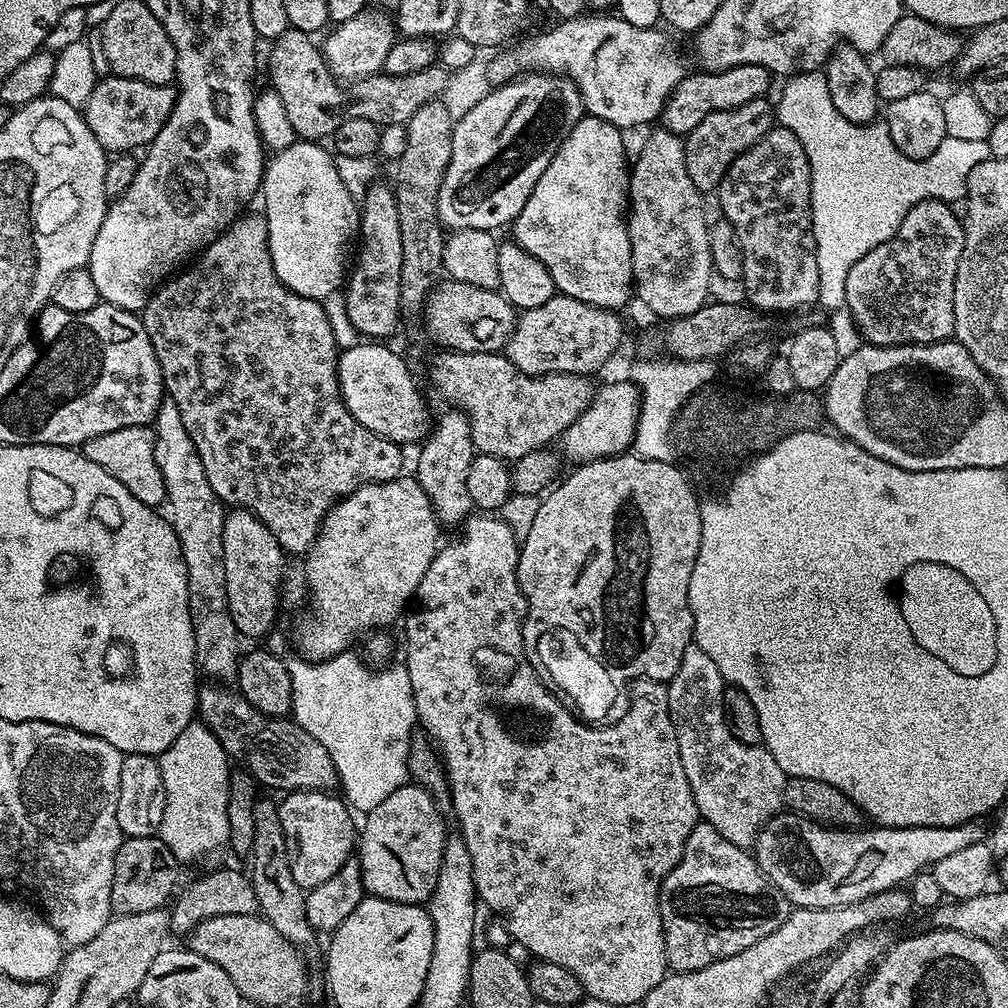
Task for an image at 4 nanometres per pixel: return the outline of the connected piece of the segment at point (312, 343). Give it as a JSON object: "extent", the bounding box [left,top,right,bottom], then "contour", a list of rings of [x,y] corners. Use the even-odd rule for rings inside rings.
{"extent":[142,215,405,546],"contour":[[[263,215],[237,216],[225,232],[221,232],[207,248],[203,249],[195,263],[188,267],[175,278],[161,284],[148,297],[148,304],[142,309],[144,329],[158,358],[167,399],[172,400],[174,406],[178,406],[178,411],[182,414],[182,426],[186,426],[186,434],[190,434],[190,442],[194,442],[198,458],[202,458],[202,470],[206,470],[206,478],[222,503],[254,513],[268,527],[270,534],[278,538],[282,546],[289,546],[288,544],[311,546],[316,541],[316,533],[320,531],[320,523],[324,521],[324,516],[338,501],[361,488],[363,484],[394,480],[405,471],[404,456],[400,453],[403,452],[401,445],[366,430],[366,426],[362,426],[362,422],[358,422],[354,414],[350,414],[340,393],[340,379],[336,373],[338,349],[334,330],[330,330],[330,318],[326,318],[326,310],[321,301],[311,300],[302,294],[294,294],[294,290],[287,288],[278,278],[274,262],[270,258],[268,223]]]}

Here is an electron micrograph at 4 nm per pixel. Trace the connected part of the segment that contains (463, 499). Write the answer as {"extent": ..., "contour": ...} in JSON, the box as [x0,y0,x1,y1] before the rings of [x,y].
{"extent":[414,411,474,526],"contour":[[[450,411],[452,412],[444,412],[438,416],[432,431],[419,445],[420,457],[416,460],[414,475],[426,498],[430,498],[432,508],[436,511],[436,519],[441,525],[460,526],[474,512],[470,489],[467,486],[467,475],[470,474],[474,449],[470,426],[463,411]]]}

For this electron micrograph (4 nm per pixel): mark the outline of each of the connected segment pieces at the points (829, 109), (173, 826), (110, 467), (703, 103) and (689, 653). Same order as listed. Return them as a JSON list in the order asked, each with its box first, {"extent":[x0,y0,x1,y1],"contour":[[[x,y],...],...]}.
[{"extent":[774,71,992,307],"contour":[[[823,71],[800,72],[797,76],[789,76],[783,81],[784,89],[780,92],[780,101],[774,104],[775,119],[779,127],[790,130],[802,142],[806,150],[806,158],[810,162],[810,178],[812,179],[812,229],[816,243],[818,258],[818,290],[819,307],[845,307],[846,278],[850,275],[854,262],[874,246],[882,246],[902,226],[902,218],[918,202],[923,200],[963,201],[968,191],[968,179],[974,166],[982,166],[982,162],[992,159],[992,151],[987,140],[959,139],[946,137],[942,146],[930,154],[925,160],[906,158],[894,146],[890,138],[888,125],[883,122],[855,124],[842,116],[834,108],[830,98],[830,86],[827,75]]]},{"extent":[158,722,230,861],"contour":[[[193,722],[174,738],[174,742],[158,757],[164,783],[164,813],[158,833],[170,846],[177,861],[196,860],[222,849],[228,843],[228,778],[230,757],[215,734],[202,722]]]},{"extent":[82,426,166,509],"contour":[[[126,426],[122,430],[110,430],[110,434],[98,434],[98,438],[90,438],[82,445],[82,451],[90,462],[102,466],[110,478],[118,478],[138,502],[159,509],[166,501],[166,482],[162,482],[162,470],[158,470],[158,462],[154,458],[154,442],[156,433],[148,426]]]},{"extent":[662,64,774,138],"contour":[[[739,64],[721,72],[696,70],[693,76],[692,73],[685,75],[684,79],[678,82],[678,86],[672,91],[672,96],[665,102],[662,126],[667,132],[684,138],[698,122],[714,111],[734,110],[735,107],[744,106],[754,99],[767,97],[772,80],[774,81],[773,73],[753,64]]]},{"extent":[666,643,785,850],"contour":[[[691,643],[682,654],[682,662],[676,675],[666,684],[668,690],[668,709],[672,725],[678,738],[678,754],[682,758],[682,770],[686,770],[686,782],[690,782],[690,790],[694,794],[694,802],[700,811],[700,820],[714,826],[726,842],[734,842],[734,846],[748,850],[755,845],[756,835],[760,829],[785,807],[784,782],[785,774],[782,766],[774,762],[774,754],[760,744],[743,744],[734,738],[728,728],[728,717],[724,715],[724,690],[726,681],[704,651]]]}]

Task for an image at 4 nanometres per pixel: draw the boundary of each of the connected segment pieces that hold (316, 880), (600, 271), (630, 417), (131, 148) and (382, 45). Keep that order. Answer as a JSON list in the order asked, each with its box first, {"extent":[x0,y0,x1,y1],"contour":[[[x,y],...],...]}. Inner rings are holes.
[{"extent":[278,790,358,890],"contour":[[[301,790],[287,793],[278,807],[294,882],[302,889],[311,890],[339,874],[342,865],[349,863],[351,856],[348,855],[351,852],[353,855],[358,840],[357,829],[352,829],[353,813],[348,804],[336,794]]]},{"extent":[510,114,634,310],"contour":[[[585,114],[574,126],[574,130],[570,130],[570,134],[562,142],[558,154],[554,154],[554,158],[550,158],[550,166],[546,166],[546,171],[542,173],[542,178],[538,178],[538,186],[534,186],[530,198],[526,198],[526,206],[522,206],[522,210],[516,215],[515,220],[510,225],[510,231],[516,235],[513,236],[515,243],[519,244],[521,248],[524,248],[530,254],[538,257],[542,262],[542,266],[546,266],[546,270],[550,270],[550,278],[554,278],[557,293],[570,298],[578,298],[578,302],[586,302],[590,306],[611,308],[613,310],[623,309],[623,304],[628,299],[631,301],[634,296],[632,251],[630,250],[630,234],[628,233],[628,221],[626,219],[626,205],[629,203],[628,178],[630,175],[630,164],[629,161],[624,161],[624,136],[625,133],[621,129],[615,128],[610,122],[606,122],[597,116]]]},{"extent":[559,379,640,465],"contour":[[[627,379],[617,384],[604,384],[595,389],[590,406],[580,415],[560,437],[559,447],[564,447],[563,459],[573,460],[573,465],[588,464],[603,456],[618,456],[633,447],[635,430],[639,422],[640,391]]]},{"extent":[82,74,177,154],"contour":[[[111,74],[97,79],[90,98],[82,109],[86,126],[94,130],[94,138],[109,154],[135,153],[152,143],[152,139],[162,130],[166,118],[174,110],[177,89],[163,84],[151,84],[141,80],[131,80]]]},{"extent":[322,6,398,82],"contour":[[[368,6],[364,11],[354,14],[354,18],[336,24],[324,38],[322,53],[328,69],[341,82],[355,82],[375,76],[383,69],[386,54],[390,54],[390,46],[398,39],[398,29],[387,11]]]}]

